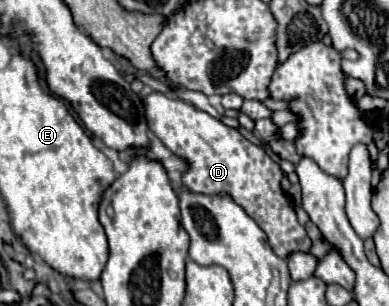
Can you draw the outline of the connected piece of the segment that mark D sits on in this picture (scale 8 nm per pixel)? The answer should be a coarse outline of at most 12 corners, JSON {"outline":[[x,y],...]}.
{"outline":[[151,92],[189,192],[233,198],[283,260],[311,240],[283,172],[239,130]]}

